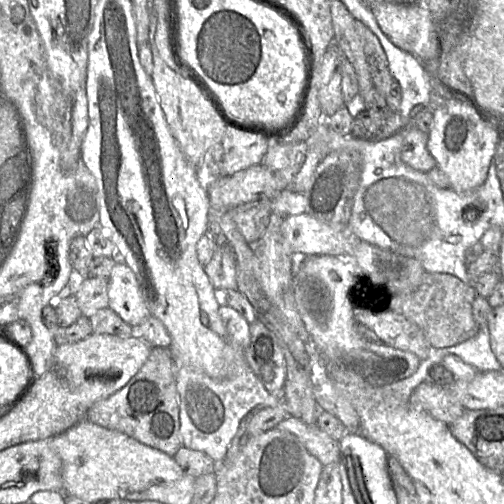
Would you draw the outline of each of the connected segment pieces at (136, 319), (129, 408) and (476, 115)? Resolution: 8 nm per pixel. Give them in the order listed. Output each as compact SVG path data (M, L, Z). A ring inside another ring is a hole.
M118 260L108 276L108 307L130 326L136 326L151 316L135 274Z
M152 347L147 360L128 383L109 397L95 402L88 409L86 418L173 457L182 446L182 437L175 363L169 348Z
M448 99L444 105L432 111L432 128L428 134L427 148L437 166L449 179L450 188L458 193L481 186L486 178L496 146L499 130L466 101Z

